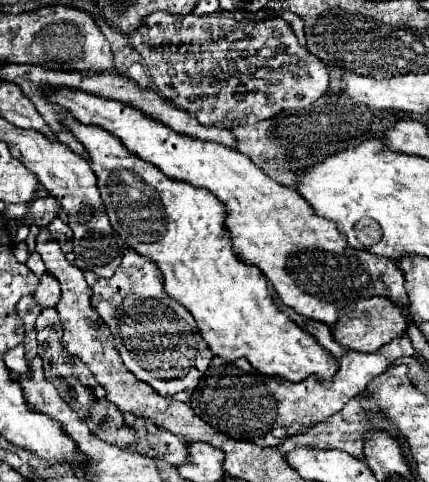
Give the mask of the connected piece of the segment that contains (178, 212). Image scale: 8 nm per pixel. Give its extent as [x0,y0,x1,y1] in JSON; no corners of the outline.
[65,114,339,382]

